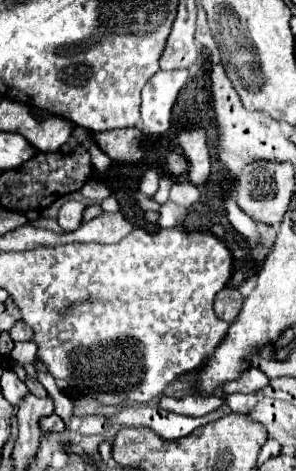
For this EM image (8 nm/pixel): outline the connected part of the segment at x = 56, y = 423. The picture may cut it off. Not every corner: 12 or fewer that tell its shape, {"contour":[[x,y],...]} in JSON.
{"contour":[[60,416],[40,420],[46,432],[64,432],[66,426]]}

